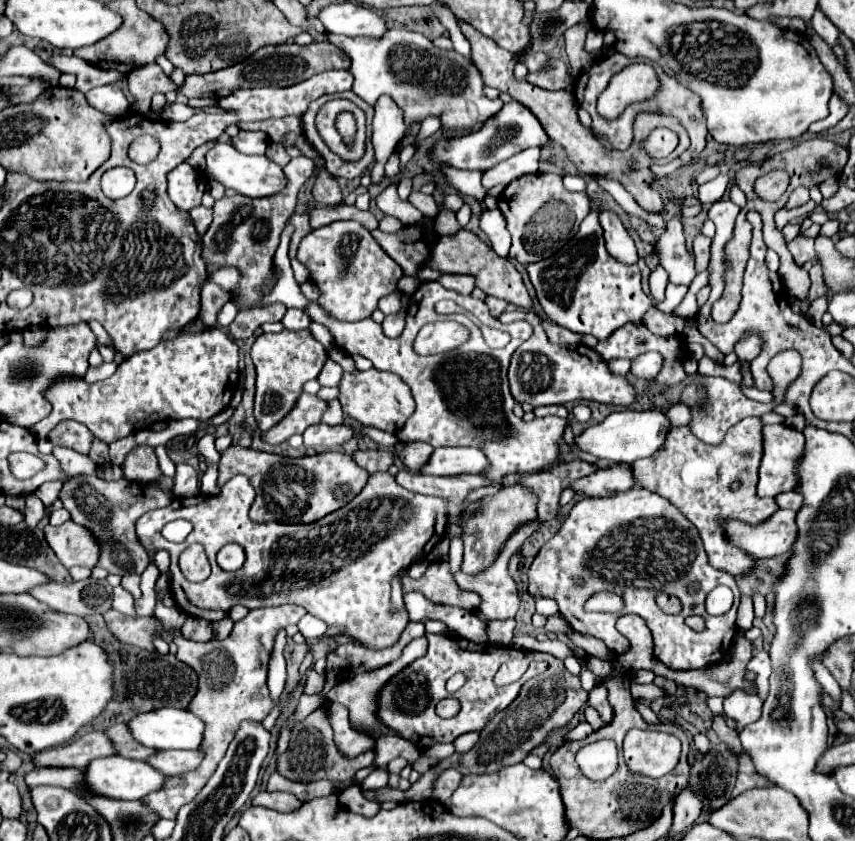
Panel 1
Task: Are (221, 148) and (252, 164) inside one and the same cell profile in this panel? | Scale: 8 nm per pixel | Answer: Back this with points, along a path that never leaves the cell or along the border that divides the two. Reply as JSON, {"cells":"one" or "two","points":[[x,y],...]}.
{"cells":"one","points":[[237,161]]}

